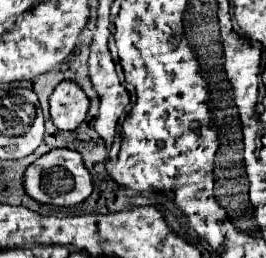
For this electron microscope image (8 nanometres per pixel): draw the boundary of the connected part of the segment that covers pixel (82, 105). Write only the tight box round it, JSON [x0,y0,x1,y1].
[50,80,88,130]

